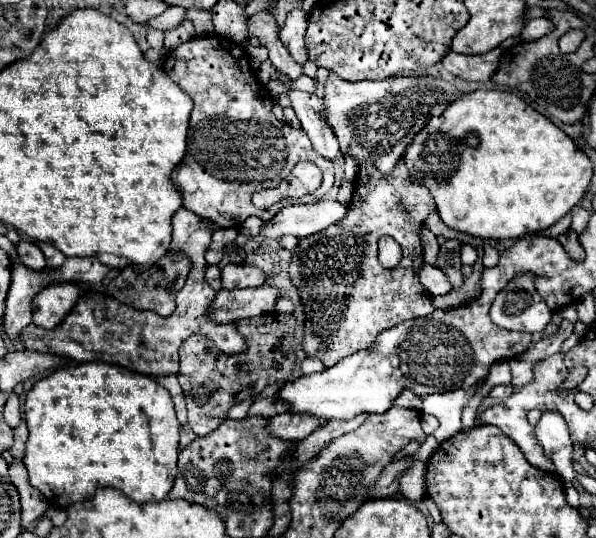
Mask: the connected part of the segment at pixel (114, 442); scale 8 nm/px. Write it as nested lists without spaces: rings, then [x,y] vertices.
[[[93,361],[93,363],[77,363],[71,367],[61,367],[55,373],[51,373],[45,379],[39,379],[33,389],[27,393],[27,401],[25,401],[25,419],[29,425],[29,439],[27,439],[27,449],[25,449],[25,457],[23,463],[29,471],[29,481],[35,489],[39,489],[45,499],[49,501],[49,505],[53,507],[69,507],[73,503],[79,501],[87,501],[95,489],[99,487],[113,487],[123,491],[127,497],[131,497],[137,503],[147,503],[147,501],[161,501],[167,499],[175,475],[177,475],[177,455],[179,455],[179,421],[175,417],[175,409],[173,409],[173,401],[169,397],[169,391],[163,389],[153,377],[147,375],[139,375],[135,371],[129,371],[125,367],[119,365],[111,365],[111,363],[101,363],[101,361]]]

